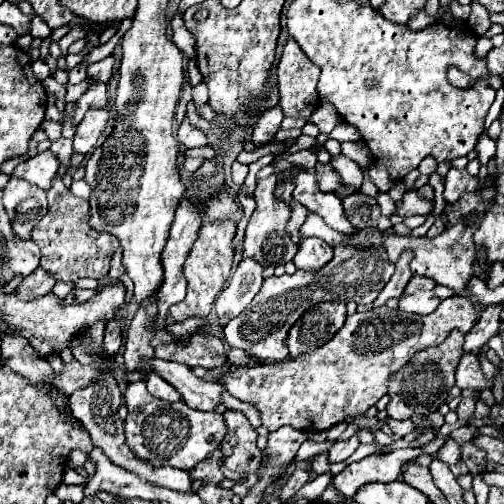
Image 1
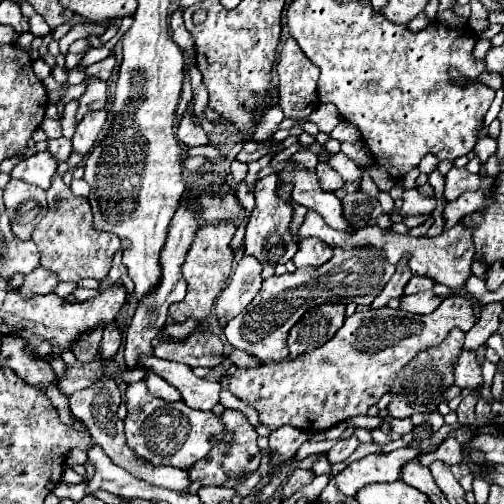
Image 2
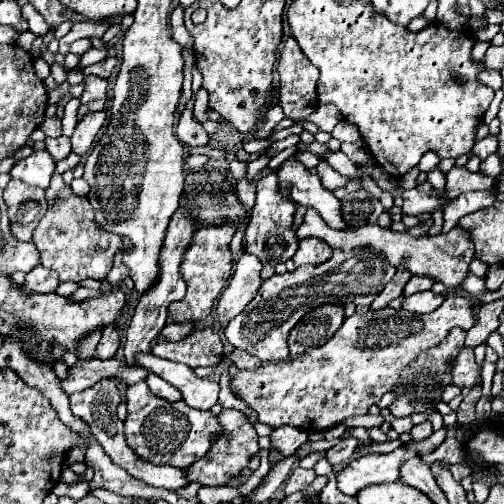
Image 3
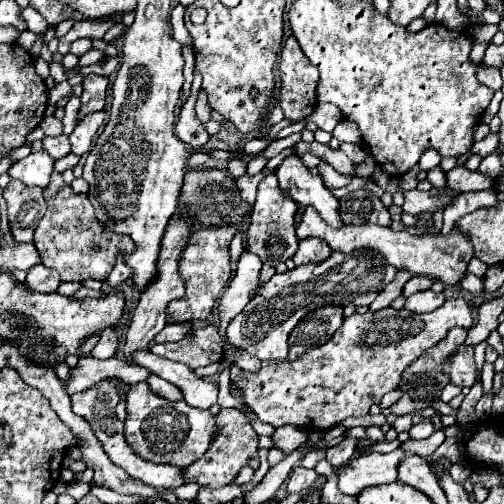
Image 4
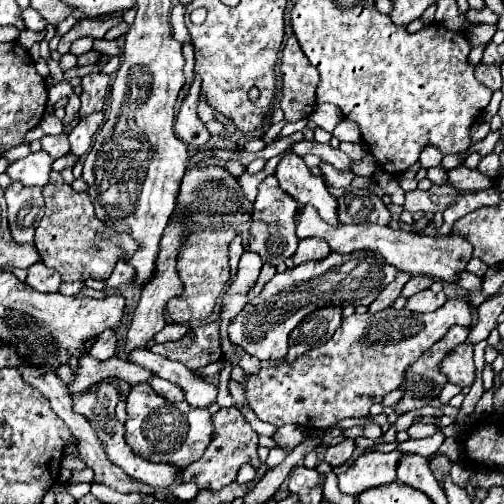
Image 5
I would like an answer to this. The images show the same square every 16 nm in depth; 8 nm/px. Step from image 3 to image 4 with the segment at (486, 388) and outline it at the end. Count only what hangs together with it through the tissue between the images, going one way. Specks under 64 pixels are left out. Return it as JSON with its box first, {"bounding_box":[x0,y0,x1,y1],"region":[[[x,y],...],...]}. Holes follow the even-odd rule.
{"bounding_box":[481,362,495,394],"region":[[[485,362],[481,372],[483,394],[490,393],[493,386],[494,375],[495,375],[495,370],[493,364]]]}

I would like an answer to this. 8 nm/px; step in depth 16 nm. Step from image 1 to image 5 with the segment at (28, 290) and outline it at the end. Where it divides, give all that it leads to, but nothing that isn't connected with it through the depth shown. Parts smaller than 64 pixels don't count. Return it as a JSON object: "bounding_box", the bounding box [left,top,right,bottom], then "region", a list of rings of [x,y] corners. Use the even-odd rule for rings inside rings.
{"bounding_box":[26,262,62,294],"region":[[[36,262],[32,268],[28,268],[26,284],[36,292],[50,294],[50,292],[58,292],[58,286],[62,284],[62,280],[54,268],[48,268],[42,262]]]}

